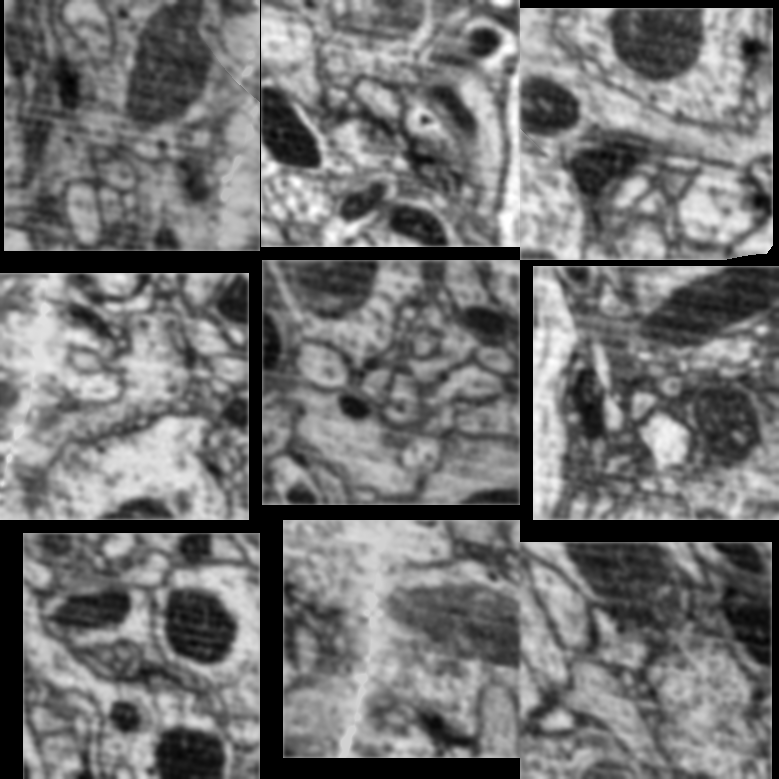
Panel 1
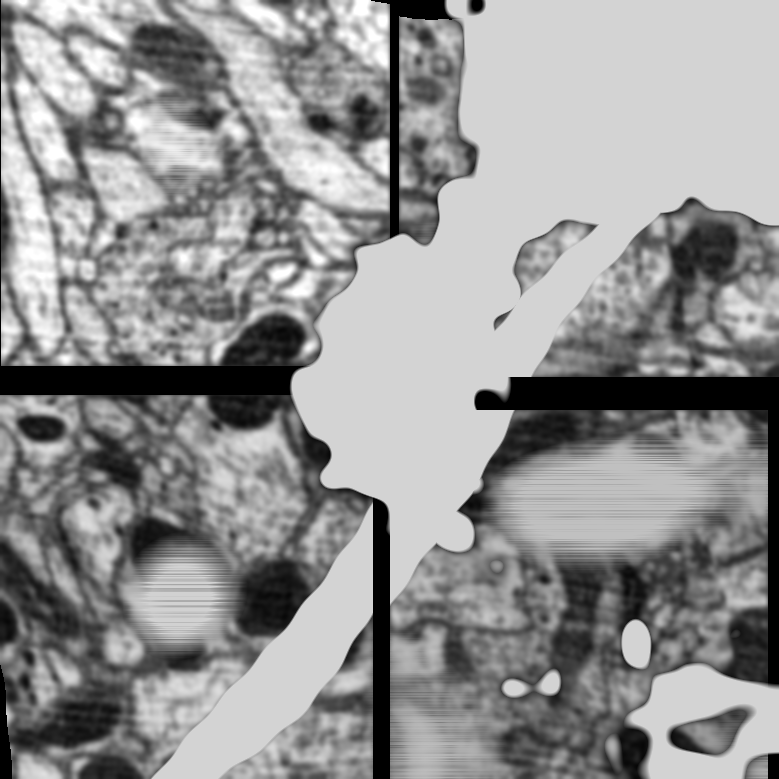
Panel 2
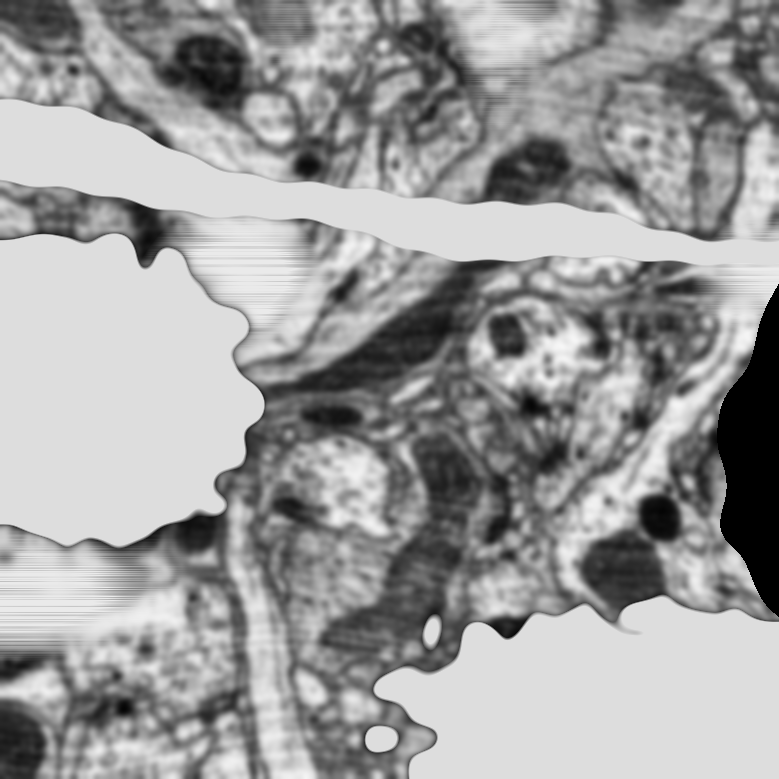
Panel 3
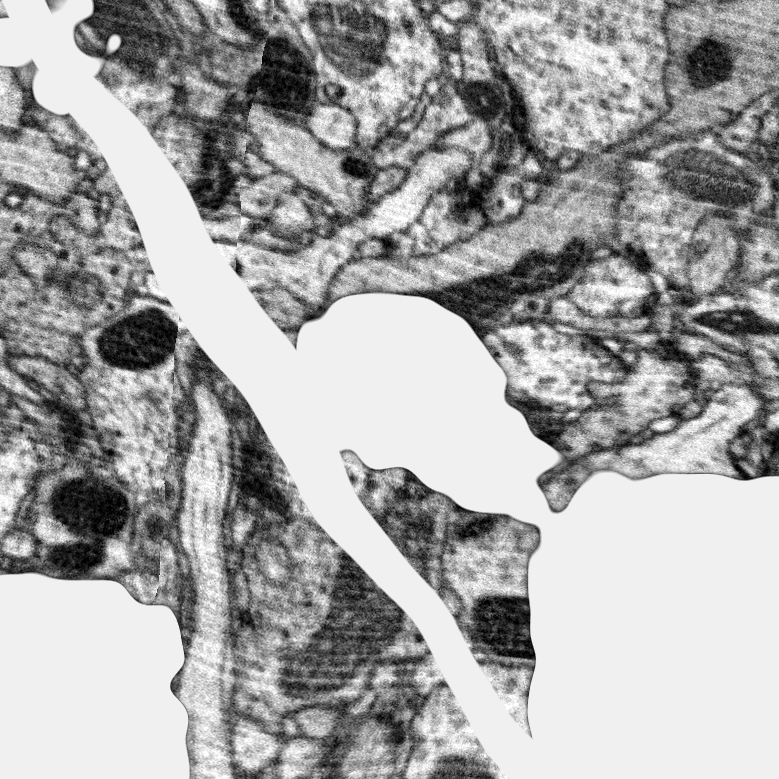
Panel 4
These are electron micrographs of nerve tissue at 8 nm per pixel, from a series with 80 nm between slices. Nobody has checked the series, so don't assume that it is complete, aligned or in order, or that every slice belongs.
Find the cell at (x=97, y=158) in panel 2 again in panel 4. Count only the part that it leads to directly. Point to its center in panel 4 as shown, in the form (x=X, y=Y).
(x=26, y=156)

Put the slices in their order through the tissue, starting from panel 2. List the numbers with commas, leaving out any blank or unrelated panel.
2, 3, 4, 1

